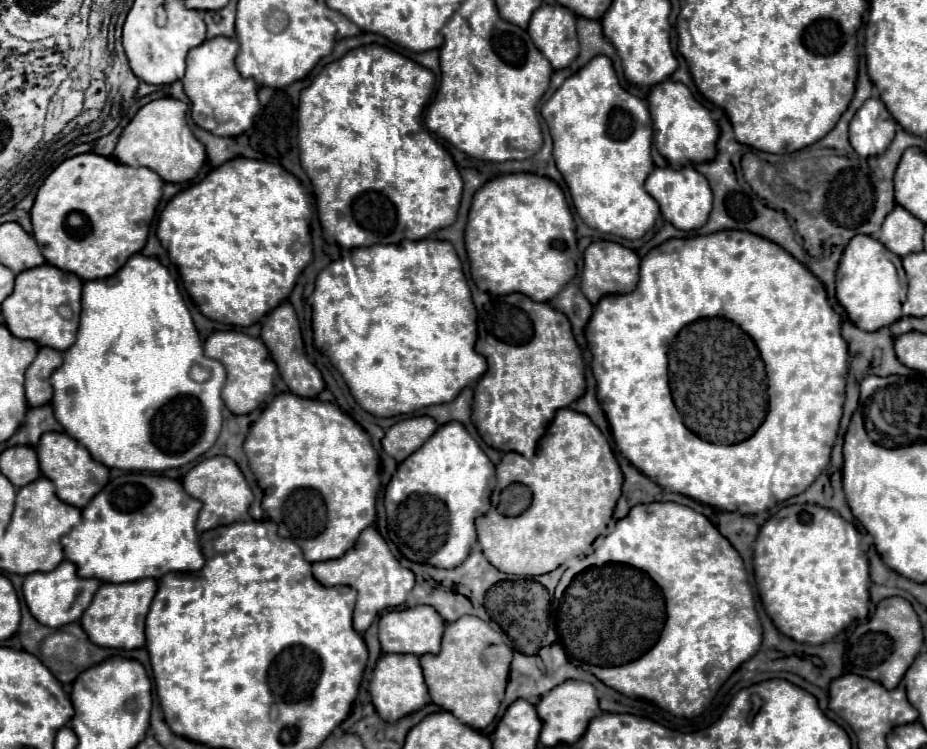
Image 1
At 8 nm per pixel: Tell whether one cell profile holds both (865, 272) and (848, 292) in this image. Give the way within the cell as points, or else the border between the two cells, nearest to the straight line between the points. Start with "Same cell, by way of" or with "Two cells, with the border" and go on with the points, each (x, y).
Same cell, by way of (848, 290)

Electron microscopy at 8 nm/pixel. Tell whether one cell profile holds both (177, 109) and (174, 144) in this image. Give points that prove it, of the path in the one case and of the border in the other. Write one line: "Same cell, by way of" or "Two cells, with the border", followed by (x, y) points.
Same cell, by way of (177, 127)

